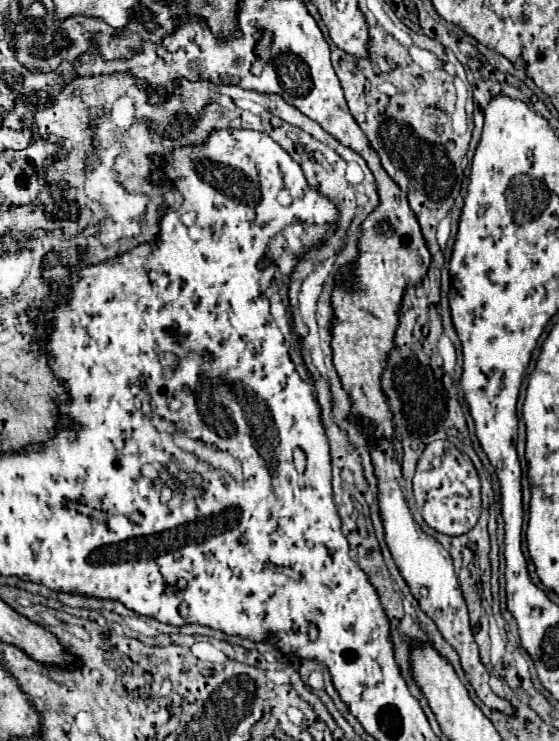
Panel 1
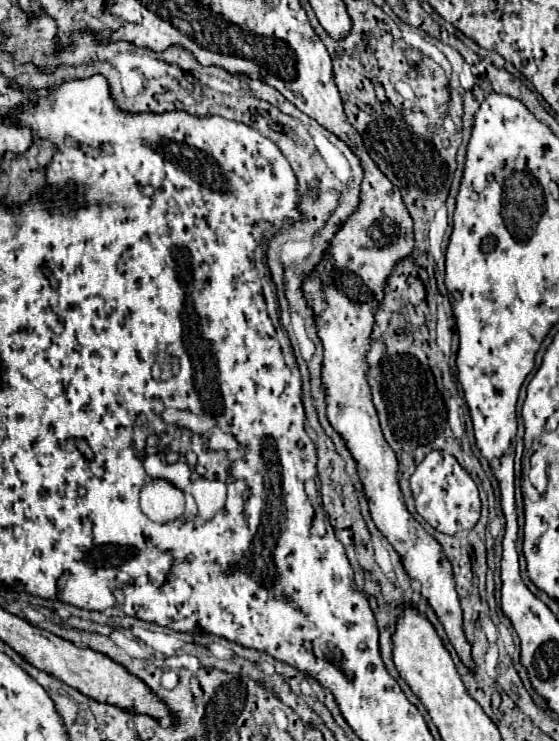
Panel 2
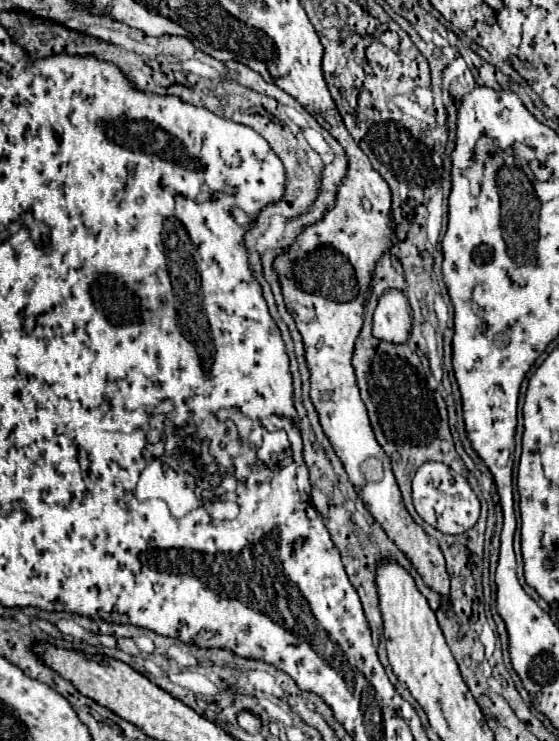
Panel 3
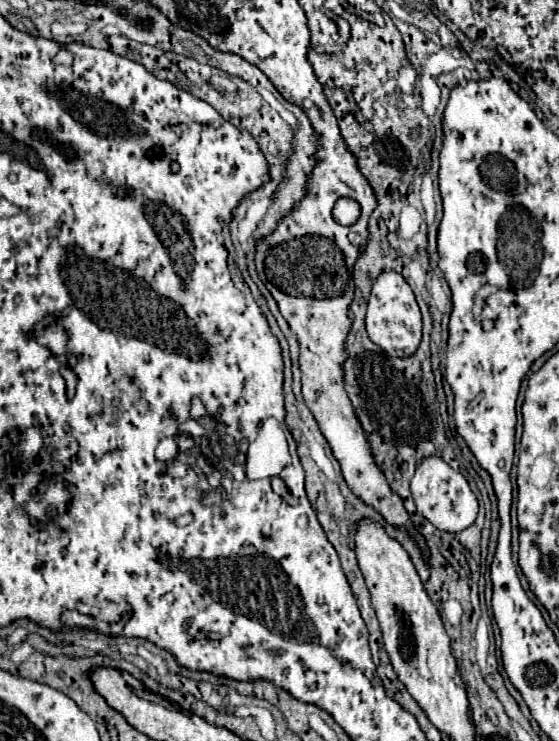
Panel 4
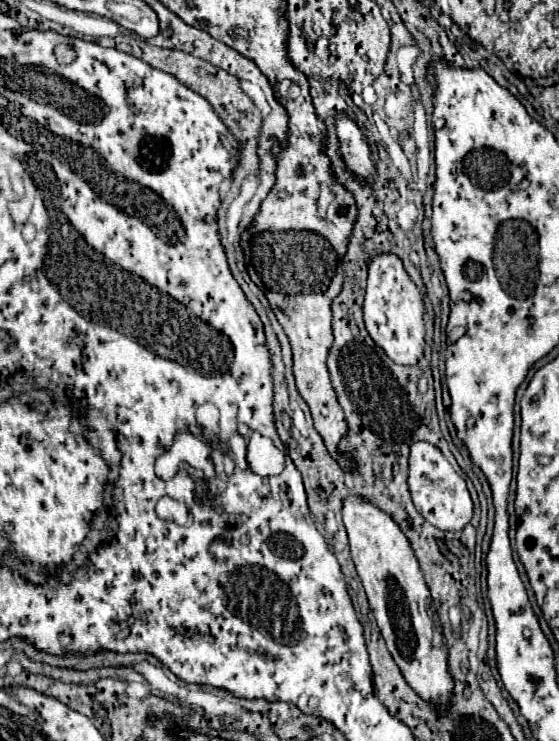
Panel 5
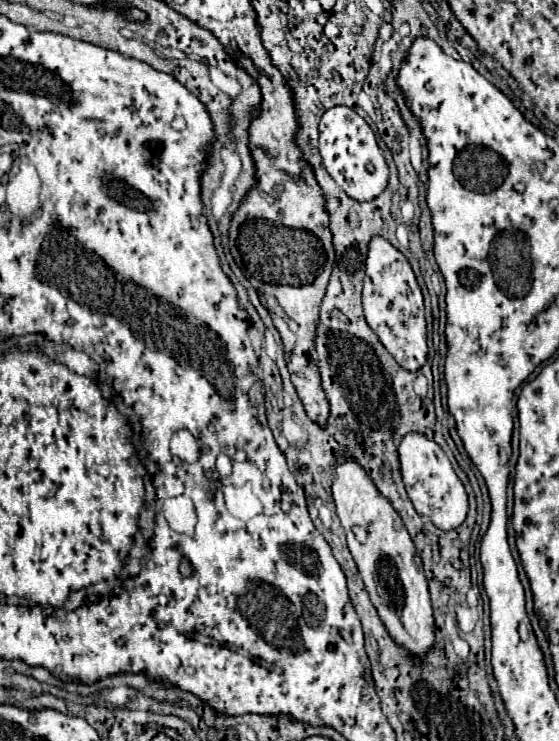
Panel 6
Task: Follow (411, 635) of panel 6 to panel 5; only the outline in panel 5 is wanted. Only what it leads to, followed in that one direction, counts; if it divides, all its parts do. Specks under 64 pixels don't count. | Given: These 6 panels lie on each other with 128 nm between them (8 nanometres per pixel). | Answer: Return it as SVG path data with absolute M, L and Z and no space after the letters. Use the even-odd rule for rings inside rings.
M350 494L342 500L342 520L348 532L356 572L364 584L370 608L392 658L406 682L424 700L444 706L452 696L452 676L446 660L448 648L430 590L408 538L384 510L372 506L364 496Z

